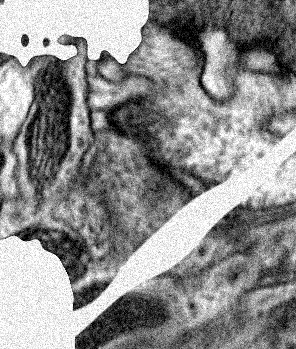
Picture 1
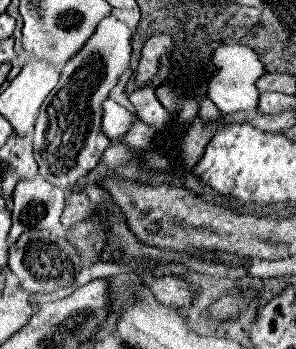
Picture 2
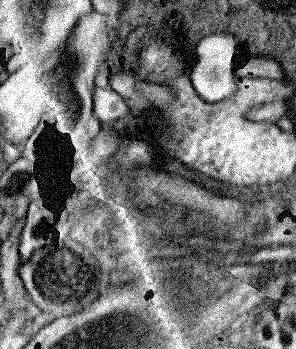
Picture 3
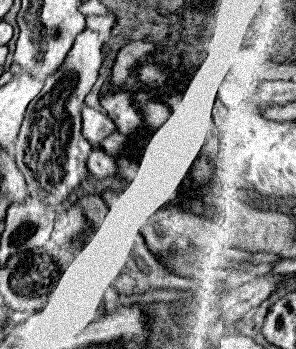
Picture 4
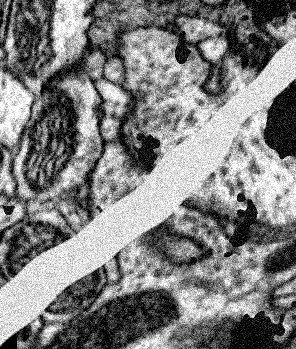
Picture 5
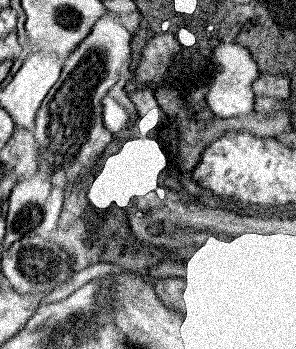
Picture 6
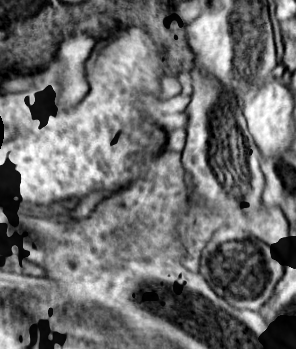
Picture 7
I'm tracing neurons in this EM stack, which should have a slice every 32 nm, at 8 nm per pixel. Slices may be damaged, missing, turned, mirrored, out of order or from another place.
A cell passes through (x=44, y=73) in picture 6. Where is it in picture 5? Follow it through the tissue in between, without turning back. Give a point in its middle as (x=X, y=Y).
(x=8, y=106)

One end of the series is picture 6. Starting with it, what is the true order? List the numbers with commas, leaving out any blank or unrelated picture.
6, 2, 4, 3, 1, 7, 5

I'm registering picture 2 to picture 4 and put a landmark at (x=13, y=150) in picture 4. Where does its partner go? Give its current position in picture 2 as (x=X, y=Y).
(x=28, y=141)

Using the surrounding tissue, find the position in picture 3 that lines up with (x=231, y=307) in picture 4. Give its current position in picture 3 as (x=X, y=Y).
(x=220, y=316)

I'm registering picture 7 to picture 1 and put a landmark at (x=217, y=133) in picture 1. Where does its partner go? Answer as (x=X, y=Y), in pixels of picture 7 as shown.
(x=70, y=141)

